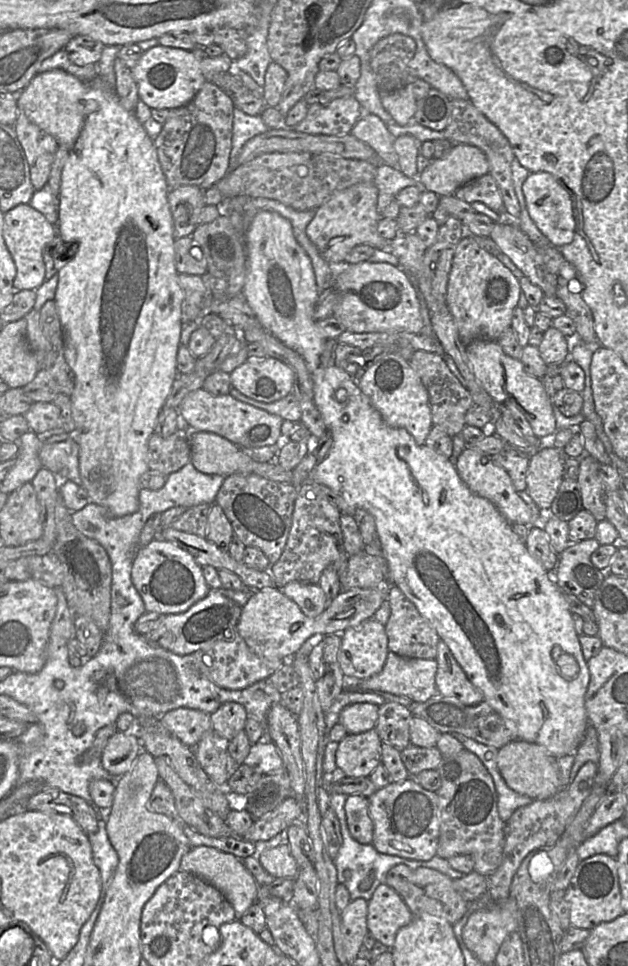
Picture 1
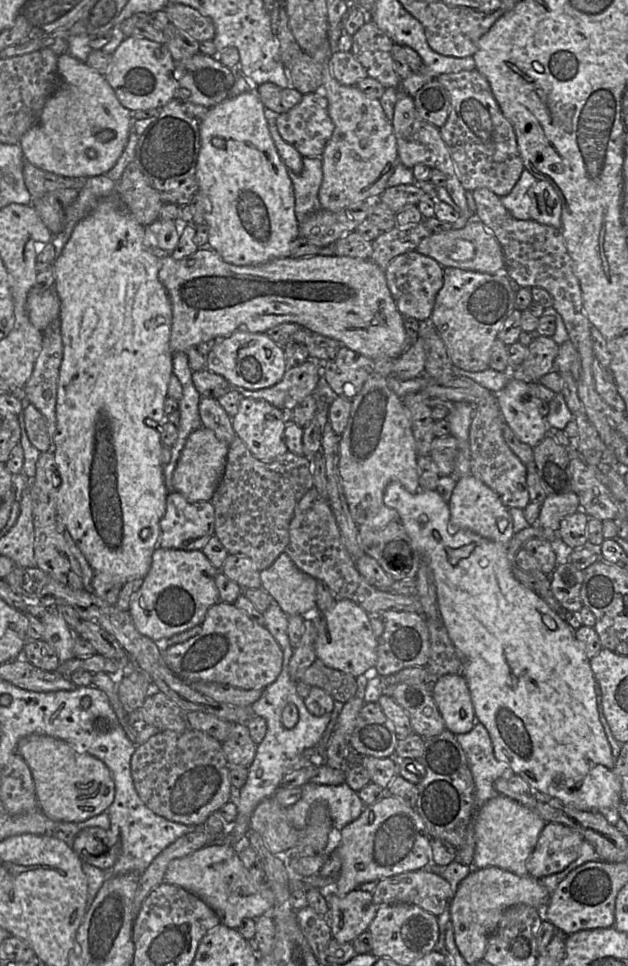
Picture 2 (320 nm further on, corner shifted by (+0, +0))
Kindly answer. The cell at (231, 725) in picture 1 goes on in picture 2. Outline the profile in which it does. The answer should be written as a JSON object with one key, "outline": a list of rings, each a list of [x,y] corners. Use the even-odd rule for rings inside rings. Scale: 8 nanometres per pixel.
{"outline":[[[232,723],[229,735],[222,742],[230,766],[249,767],[254,760],[257,744],[251,739],[246,725]]]}

